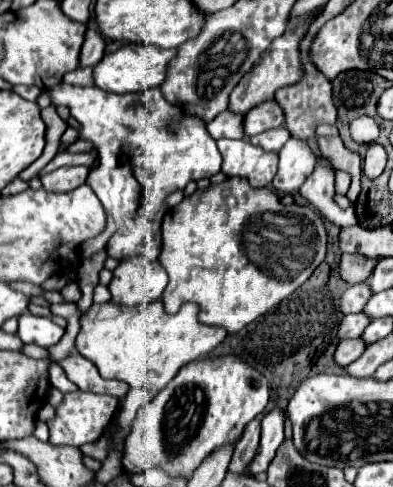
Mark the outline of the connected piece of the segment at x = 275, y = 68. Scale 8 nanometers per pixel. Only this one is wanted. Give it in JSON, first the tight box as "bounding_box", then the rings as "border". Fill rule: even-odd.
{"bounding_box":[228,22,308,114],"border":[[[308,22],[294,30],[294,32],[286,32],[284,36],[276,38],[268,50],[264,50],[264,56],[256,62],[256,68],[252,68],[252,72],[246,72],[244,74],[244,80],[240,80],[240,84],[236,84],[236,88],[232,90],[230,94],[230,104],[228,104],[228,110],[230,112],[238,112],[238,114],[244,114],[248,112],[250,108],[258,106],[260,102],[264,100],[270,100],[274,96],[274,92],[282,86],[290,86],[290,84],[296,84],[300,78],[302,78],[302,68],[300,68],[300,58],[298,58],[298,44],[304,36],[308,28]]]}

